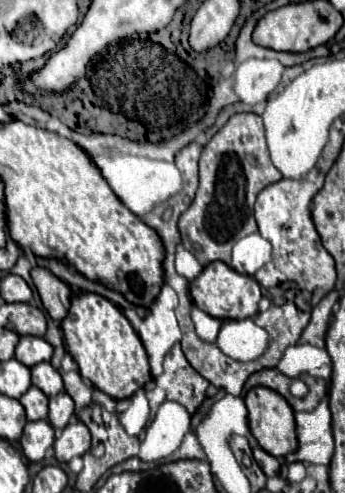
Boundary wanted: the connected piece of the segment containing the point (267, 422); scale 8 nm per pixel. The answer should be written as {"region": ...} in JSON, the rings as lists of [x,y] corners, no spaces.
{"region":[[[253,387],[245,395],[245,405],[249,411],[249,429],[257,443],[271,453],[273,457],[285,457],[287,453],[293,453],[297,449],[297,435],[295,435],[295,419],[293,409],[289,403],[273,389],[269,387]]]}

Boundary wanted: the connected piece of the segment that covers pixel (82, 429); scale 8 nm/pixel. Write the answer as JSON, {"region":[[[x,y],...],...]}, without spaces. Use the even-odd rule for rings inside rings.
{"region":[[[75,421],[75,423],[69,423],[63,431],[61,431],[61,437],[55,439],[55,457],[57,461],[69,461],[73,457],[81,457],[89,451],[91,447],[91,435],[89,435],[89,429],[85,427],[85,423],[81,421]]]}

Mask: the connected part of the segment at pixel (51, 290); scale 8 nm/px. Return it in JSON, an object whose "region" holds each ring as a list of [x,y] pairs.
{"region":[[[33,267],[31,277],[33,277],[33,283],[35,283],[37,291],[39,291],[41,303],[47,309],[49,317],[55,323],[61,323],[61,319],[69,311],[69,301],[71,301],[69,285],[61,283],[51,271],[47,271],[43,267]]]}

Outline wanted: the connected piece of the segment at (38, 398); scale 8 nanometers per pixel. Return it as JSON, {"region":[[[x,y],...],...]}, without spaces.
{"region":[[[29,387],[27,393],[23,393],[19,397],[19,403],[23,405],[25,409],[25,415],[27,415],[27,421],[39,421],[39,419],[47,419],[47,395],[37,389],[37,387]]]}

